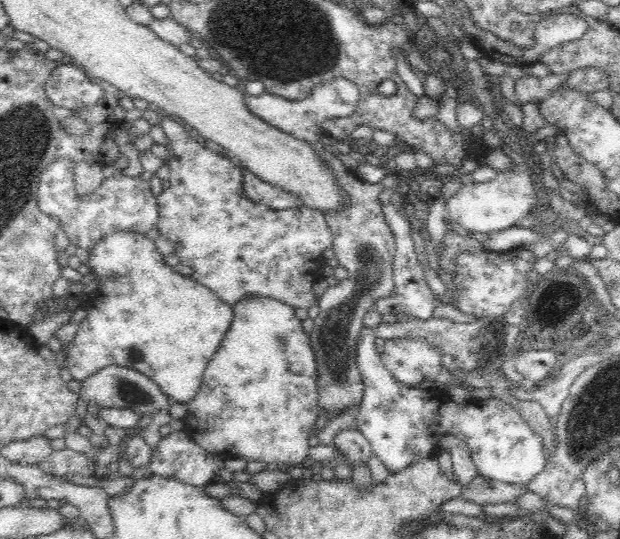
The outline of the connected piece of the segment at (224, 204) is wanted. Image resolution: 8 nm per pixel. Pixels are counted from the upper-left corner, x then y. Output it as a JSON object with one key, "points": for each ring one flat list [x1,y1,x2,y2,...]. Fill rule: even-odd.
{"points":[[163,115,162,124,160,127,164,130,166,137,169,140,168,143,168,158,166,164,170,169,169,182,170,187,163,189,162,195,157,198,159,217,157,220,157,226,159,236,169,240,174,248,172,254,178,255,179,263,185,264,191,267,191,278,198,281,200,284,207,286,218,298,221,298,226,304,236,304,244,297,261,296,268,297,274,300,279,300,284,304,290,305,292,308,306,308,307,310,313,305,319,306,319,298,314,290,312,284,318,282,323,278,321,273,321,263,324,261,322,253,324,250,331,248,334,237,330,227,327,225,325,216,321,212,316,210,309,210,308,208,290,208,284,212,274,211,263,205,258,205,252,200,248,199,244,195,243,190,243,174,241,173,241,166,233,159,220,157,218,154,212,152,212,150,206,148,204,144,197,142,196,135,193,134,186,126,179,122,175,118,165,117]]}

